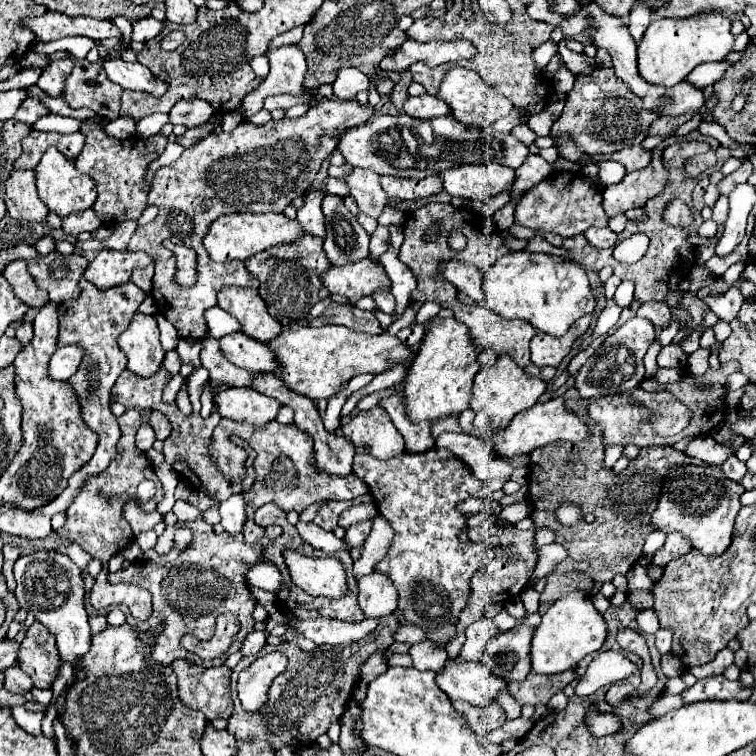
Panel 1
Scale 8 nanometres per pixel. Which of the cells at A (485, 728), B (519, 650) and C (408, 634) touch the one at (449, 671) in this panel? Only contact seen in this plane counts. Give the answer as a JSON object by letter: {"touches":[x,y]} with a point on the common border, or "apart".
{"A":{"touches":[474,705]},"B":{"touches":[493,672]},"C":"apart"}

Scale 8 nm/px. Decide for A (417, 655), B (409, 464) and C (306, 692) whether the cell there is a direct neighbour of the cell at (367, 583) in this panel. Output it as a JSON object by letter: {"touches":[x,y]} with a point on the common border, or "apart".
{"A":"apart","B":{"touches":[393,584]},"C":{"touches":[385,615]}}

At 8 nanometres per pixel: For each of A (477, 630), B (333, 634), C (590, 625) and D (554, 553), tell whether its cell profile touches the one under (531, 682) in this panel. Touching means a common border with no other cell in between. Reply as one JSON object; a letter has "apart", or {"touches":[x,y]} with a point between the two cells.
{"A":"apart","B":"apart","C":{"touches":[551,674]},"D":"apart"}

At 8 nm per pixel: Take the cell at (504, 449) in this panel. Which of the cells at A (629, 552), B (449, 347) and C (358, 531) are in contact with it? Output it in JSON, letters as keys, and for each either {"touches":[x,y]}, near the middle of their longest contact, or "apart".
{"A":{"touches":[562,441]},"B":"apart","C":"apart"}

